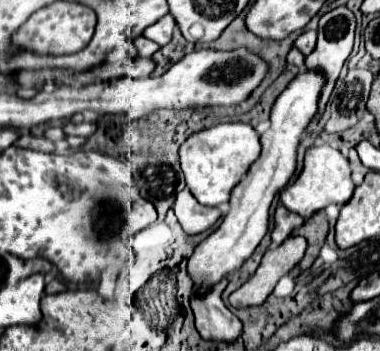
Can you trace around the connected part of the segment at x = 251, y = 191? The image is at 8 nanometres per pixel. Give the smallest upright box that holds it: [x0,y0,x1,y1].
[188,69,326,295]

